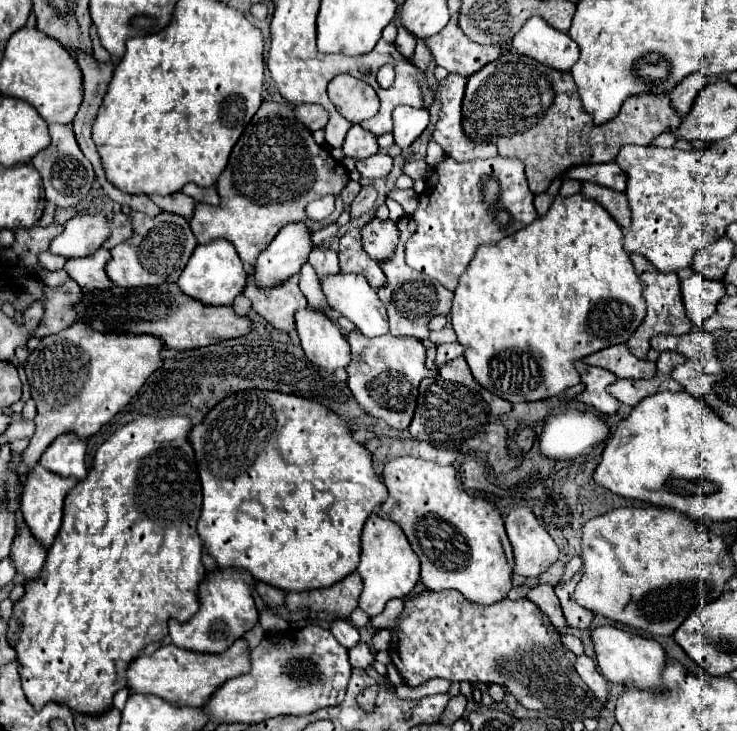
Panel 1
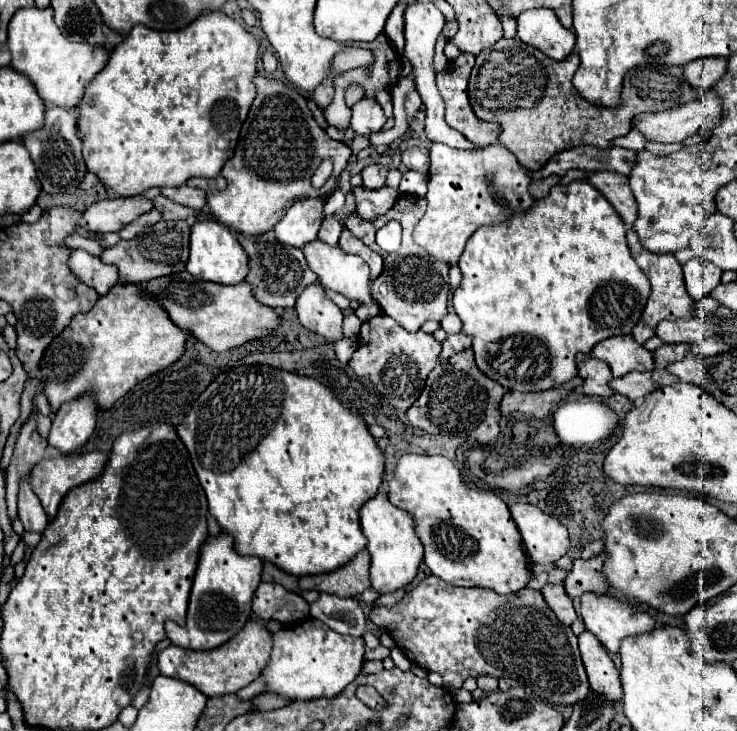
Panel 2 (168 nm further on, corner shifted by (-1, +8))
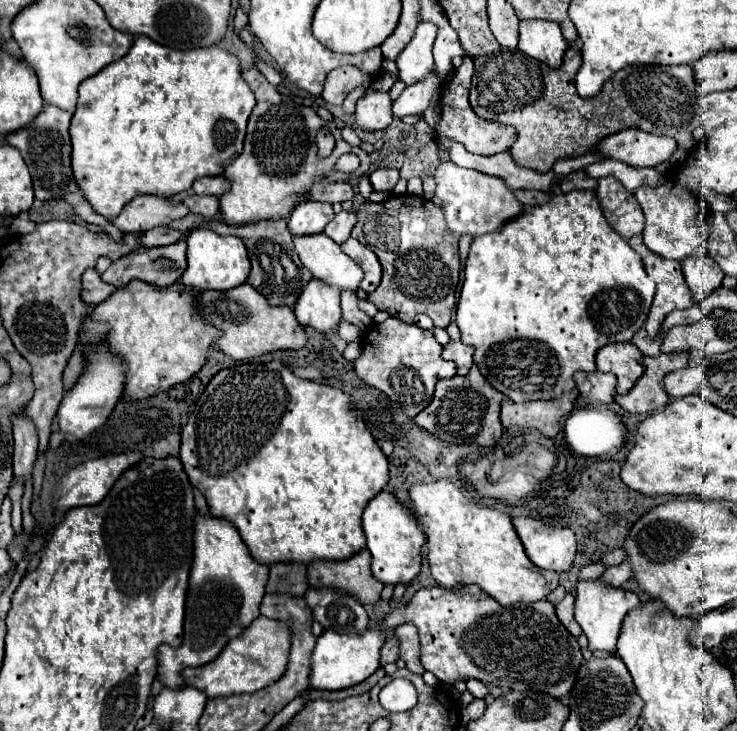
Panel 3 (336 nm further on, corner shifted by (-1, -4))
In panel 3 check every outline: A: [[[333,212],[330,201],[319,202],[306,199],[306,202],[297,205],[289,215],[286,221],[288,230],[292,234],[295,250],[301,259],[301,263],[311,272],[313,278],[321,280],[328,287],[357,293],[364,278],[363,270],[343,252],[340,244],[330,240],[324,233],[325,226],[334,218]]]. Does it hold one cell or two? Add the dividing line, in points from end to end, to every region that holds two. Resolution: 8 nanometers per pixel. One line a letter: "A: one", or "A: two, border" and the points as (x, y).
A: two, border (323, 233), (298, 235), (293, 238)

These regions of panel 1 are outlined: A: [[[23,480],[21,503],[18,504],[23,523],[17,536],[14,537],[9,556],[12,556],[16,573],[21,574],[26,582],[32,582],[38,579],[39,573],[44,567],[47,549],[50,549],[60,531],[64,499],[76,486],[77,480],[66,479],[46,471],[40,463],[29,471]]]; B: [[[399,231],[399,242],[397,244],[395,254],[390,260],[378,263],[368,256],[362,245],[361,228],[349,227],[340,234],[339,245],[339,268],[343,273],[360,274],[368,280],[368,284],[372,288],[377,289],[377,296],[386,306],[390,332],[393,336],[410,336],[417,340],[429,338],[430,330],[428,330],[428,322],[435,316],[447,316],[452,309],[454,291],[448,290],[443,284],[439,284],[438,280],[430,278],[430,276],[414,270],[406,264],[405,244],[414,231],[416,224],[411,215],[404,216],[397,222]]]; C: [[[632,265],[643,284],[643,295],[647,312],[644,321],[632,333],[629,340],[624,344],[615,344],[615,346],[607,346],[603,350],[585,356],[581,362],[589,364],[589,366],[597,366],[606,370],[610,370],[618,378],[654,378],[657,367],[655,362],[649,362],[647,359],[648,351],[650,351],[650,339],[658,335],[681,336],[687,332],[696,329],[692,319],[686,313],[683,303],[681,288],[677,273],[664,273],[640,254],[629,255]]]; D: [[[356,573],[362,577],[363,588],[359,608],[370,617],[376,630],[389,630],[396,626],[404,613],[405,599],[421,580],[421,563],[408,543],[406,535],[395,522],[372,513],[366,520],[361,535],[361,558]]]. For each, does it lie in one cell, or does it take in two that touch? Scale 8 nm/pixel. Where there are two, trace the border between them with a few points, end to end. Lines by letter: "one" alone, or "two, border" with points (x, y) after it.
A: two, border (23, 523), (30, 534), (46, 549)
B: two, border (379, 263), (379, 267), (386, 279), (377, 289)
C: two, border (625, 343), (625, 346), (634, 356), (646, 359)
D: two, border (403, 599), (401, 597), (390, 599), (379, 613), (370, 618)

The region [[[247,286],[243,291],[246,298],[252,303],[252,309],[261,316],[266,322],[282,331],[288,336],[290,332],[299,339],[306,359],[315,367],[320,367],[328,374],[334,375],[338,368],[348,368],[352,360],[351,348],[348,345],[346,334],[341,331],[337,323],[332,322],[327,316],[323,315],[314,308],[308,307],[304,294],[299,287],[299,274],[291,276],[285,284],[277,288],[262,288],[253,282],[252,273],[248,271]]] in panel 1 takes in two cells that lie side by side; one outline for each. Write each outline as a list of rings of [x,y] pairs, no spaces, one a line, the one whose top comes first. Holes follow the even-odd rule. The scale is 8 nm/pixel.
[[[248,271],[247,286],[243,291],[252,303],[252,309],[266,322],[288,336],[296,334],[295,315],[307,308],[308,303],[299,287],[299,274],[291,276],[285,284],[277,288],[262,288],[253,282]]]
[[[304,308],[295,315],[296,338],[299,339],[306,359],[334,375],[338,368],[348,368],[352,360],[346,334],[314,308]]]

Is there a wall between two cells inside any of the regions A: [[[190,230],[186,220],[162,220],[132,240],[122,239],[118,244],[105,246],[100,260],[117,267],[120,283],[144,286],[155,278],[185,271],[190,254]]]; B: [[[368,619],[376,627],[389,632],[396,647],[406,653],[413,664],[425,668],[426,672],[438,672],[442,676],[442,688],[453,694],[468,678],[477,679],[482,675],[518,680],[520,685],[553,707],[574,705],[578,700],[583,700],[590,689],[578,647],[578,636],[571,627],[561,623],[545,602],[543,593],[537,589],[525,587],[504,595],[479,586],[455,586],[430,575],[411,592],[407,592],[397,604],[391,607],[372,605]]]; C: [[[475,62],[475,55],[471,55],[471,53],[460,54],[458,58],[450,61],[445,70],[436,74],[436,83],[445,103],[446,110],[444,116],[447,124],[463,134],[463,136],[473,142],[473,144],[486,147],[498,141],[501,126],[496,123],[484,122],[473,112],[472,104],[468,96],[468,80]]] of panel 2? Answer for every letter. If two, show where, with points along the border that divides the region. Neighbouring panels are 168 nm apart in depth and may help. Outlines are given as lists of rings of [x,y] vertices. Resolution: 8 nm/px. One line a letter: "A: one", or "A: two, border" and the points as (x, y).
A: one
B: one
C: one

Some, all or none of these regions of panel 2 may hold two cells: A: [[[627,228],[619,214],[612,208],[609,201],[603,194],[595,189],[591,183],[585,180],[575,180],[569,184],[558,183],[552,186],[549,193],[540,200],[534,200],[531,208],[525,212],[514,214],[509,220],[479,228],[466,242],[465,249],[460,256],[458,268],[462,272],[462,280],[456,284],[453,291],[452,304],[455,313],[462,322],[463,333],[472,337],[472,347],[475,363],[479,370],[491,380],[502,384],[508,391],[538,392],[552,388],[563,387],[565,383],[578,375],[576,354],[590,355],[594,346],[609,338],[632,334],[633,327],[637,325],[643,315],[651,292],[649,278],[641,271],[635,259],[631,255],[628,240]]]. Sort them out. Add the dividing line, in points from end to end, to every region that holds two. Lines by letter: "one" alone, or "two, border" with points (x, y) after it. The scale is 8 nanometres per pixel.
A: one

